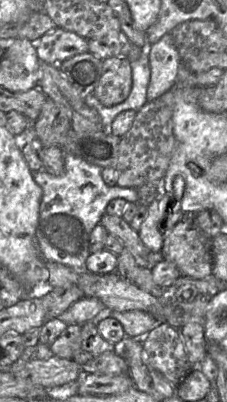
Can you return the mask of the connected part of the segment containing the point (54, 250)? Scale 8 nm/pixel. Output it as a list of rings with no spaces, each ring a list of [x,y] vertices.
[[[65,154],[65,172],[63,175],[52,176],[45,172],[33,172],[34,181],[42,189],[36,240],[41,256],[45,261],[59,263],[76,270],[84,270],[86,261],[91,255],[90,235],[94,228],[100,224],[109,202],[114,199],[124,199],[128,203],[138,202],[137,188],[108,186],[102,178],[102,170],[101,167],[90,164],[76,155]]]

